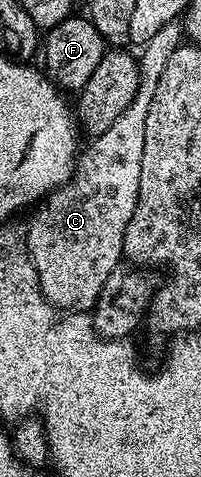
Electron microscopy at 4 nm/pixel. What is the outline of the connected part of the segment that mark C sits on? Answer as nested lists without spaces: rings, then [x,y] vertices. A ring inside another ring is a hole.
[[[174,20],[165,22],[165,26],[161,26],[161,30],[157,30],[157,34],[153,34],[153,38],[142,45],[140,52],[143,53],[138,53],[137,56],[139,81],[137,94],[133,94],[133,102],[125,106],[125,111],[114,120],[109,130],[94,137],[90,141],[91,145],[88,148],[86,145],[78,153],[70,178],[55,191],[47,193],[42,203],[30,213],[31,225],[25,228],[27,251],[31,253],[31,260],[35,263],[43,297],[56,309],[76,312],[94,309],[101,294],[101,286],[105,286],[105,278],[109,278],[109,274],[113,274],[113,270],[124,259],[125,226],[129,226],[129,218],[133,218],[141,186],[141,158],[145,154],[145,122],[149,119],[149,106],[153,103],[153,94],[157,94],[157,82],[161,82],[161,74],[165,71],[169,58],[177,54],[179,45],[184,40],[182,23]]]

